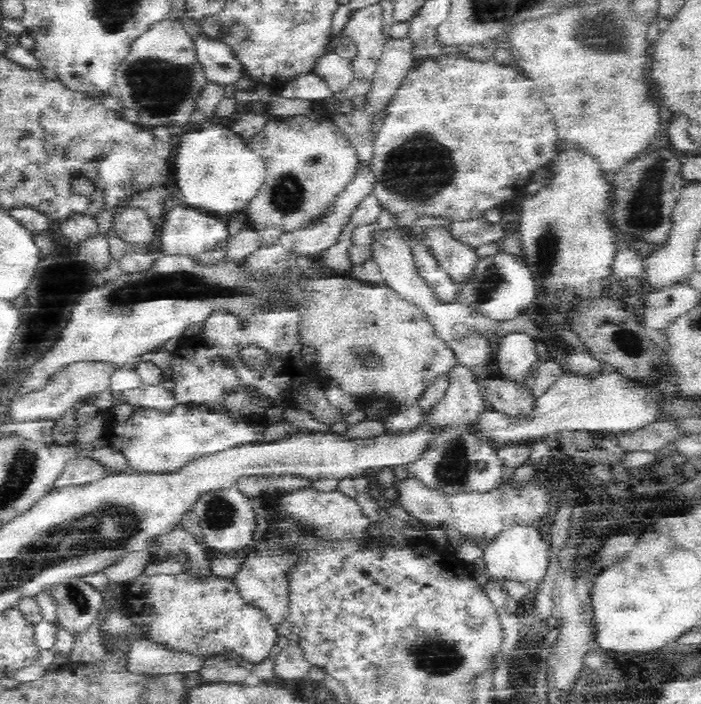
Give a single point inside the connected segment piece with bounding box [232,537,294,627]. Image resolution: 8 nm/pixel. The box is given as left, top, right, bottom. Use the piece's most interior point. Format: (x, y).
(261, 580)

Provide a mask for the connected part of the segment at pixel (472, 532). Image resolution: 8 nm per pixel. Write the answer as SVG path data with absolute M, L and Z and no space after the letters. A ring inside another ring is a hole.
M509 475L504 478L504 484L499 489L491 490L490 493L458 493L455 495L444 495L440 491L434 491L414 476L396 480L398 497L395 501L405 508L408 514L422 520L430 527L440 527L458 530L461 534L471 536L483 549L492 542L494 536L500 530L506 530L512 526L540 526L542 516L548 512L548 490L540 484L533 482L528 486L514 486L509 482Z

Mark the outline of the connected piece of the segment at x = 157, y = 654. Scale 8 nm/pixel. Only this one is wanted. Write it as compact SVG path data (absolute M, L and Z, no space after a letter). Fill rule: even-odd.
M144 638L130 642L128 668L138 674L170 674L179 672L199 672L203 670L204 656L192 654L187 650L171 650L163 644Z

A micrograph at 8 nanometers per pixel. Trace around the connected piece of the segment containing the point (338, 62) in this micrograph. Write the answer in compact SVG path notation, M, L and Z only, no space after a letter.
M330 47L329 51L317 60L314 72L328 83L331 94L346 90L355 79L351 60L342 58Z

